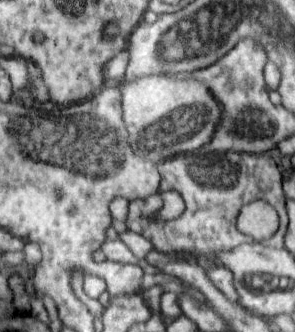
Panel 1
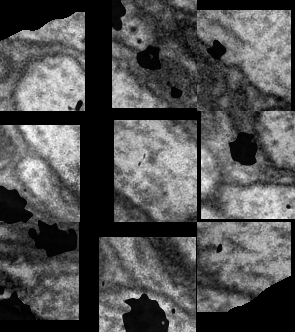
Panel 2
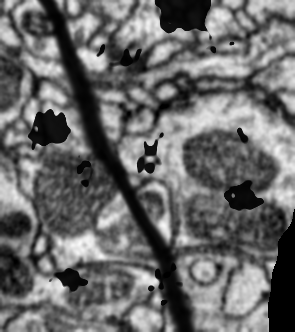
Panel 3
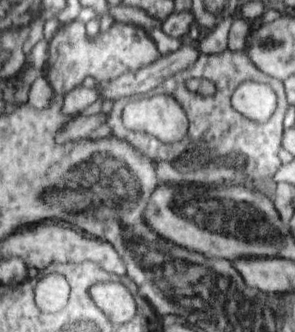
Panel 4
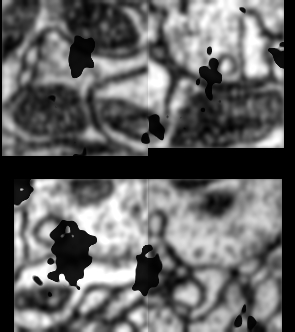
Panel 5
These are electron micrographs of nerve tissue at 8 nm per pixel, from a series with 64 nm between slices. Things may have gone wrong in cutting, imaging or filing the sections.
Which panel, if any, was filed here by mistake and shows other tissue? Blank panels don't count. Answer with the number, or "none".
2

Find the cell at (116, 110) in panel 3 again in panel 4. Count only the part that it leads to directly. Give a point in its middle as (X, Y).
(221, 146)

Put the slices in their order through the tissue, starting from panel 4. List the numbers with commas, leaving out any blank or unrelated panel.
4, 1, 5, 3

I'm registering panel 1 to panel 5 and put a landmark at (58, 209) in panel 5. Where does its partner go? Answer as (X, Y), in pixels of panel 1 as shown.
(250, 196)

